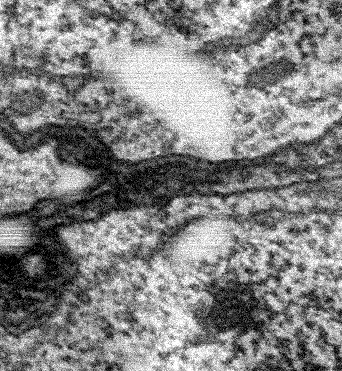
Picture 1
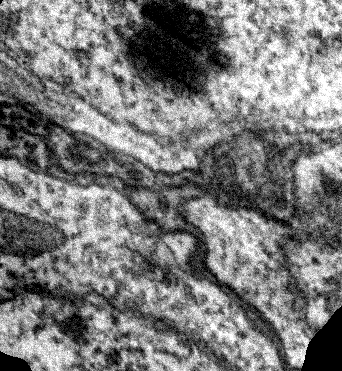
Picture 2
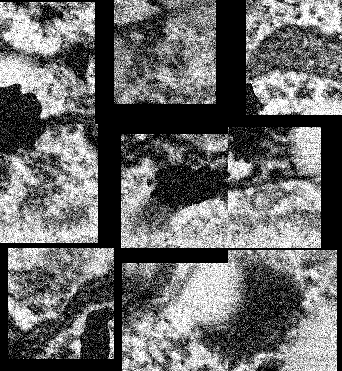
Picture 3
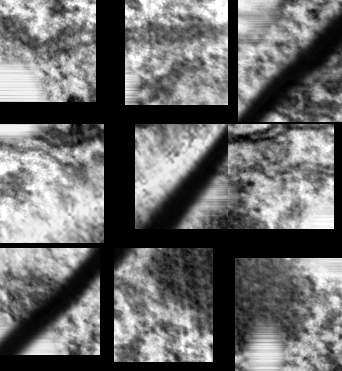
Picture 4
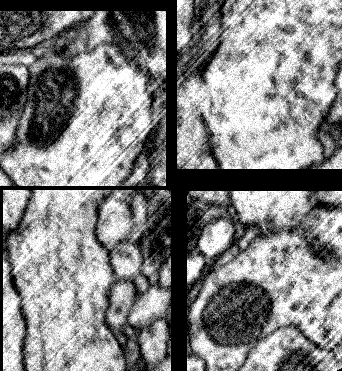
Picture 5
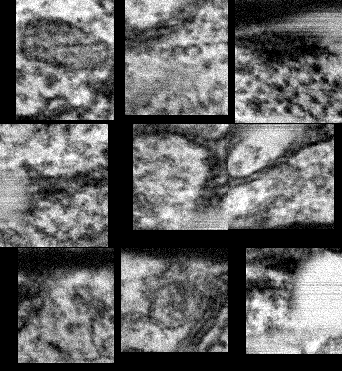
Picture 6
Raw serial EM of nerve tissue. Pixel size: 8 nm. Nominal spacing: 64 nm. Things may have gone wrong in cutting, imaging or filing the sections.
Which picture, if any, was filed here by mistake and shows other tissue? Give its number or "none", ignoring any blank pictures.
5

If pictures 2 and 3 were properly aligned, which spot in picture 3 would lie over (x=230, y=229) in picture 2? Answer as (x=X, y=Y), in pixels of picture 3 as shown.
(x=71, y=175)

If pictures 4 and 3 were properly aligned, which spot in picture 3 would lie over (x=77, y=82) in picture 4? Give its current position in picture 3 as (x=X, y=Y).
(x=61, y=83)

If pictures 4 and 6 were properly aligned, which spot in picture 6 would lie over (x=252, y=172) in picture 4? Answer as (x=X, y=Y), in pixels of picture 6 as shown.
(x=270, y=200)

